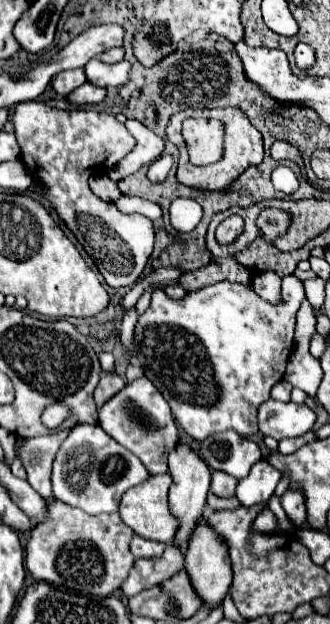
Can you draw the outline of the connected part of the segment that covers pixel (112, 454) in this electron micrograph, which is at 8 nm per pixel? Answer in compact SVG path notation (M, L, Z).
M81 424L77 426L67 440L61 444L55 460L53 460L53 496L69 506L81 508L83 512L97 516L105 512L117 512L121 496L145 482L151 474L143 466L143 462L127 452L121 444L117 444L99 424Z

